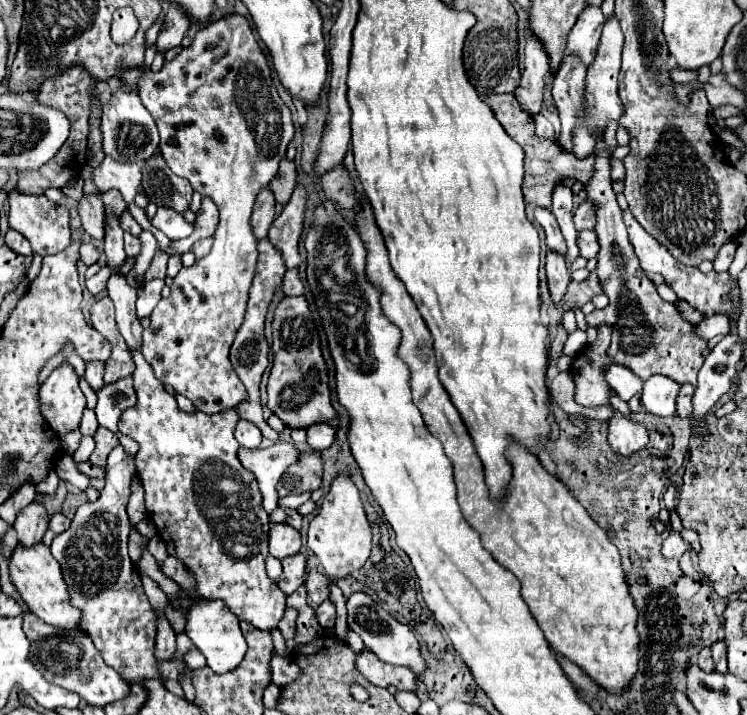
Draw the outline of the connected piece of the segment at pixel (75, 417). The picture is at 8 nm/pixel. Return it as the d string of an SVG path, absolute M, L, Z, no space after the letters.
M70 363L56 367L40 387L42 415L56 435L64 435L80 425L86 397L78 387L78 375Z

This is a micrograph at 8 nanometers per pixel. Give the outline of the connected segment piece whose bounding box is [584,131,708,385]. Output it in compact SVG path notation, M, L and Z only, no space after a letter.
M596 131L596 161L592 179L588 181L586 195L588 201L596 205L596 235L600 241L600 253L598 253L598 283L608 295L610 303L604 309L592 311L586 321L592 327L608 325L612 327L612 343L608 347L608 359L612 359L616 365L628 367L634 375L640 379L648 379L652 375L666 375L678 385L690 383L696 385L696 373L700 371L704 363L704 351L708 349L708 341L700 337L692 323L688 323L676 305L666 303L654 283L646 277L644 271L640 271L640 263L636 259L636 253L632 251L632 245L628 243L628 233L622 221L622 209L616 201L616 195L612 191L612 177L610 177L610 153L604 143L604 133Z

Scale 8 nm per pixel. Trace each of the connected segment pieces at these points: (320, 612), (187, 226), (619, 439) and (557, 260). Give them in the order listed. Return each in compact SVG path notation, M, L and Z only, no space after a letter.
M324 601L318 609L316 609L316 615L318 615L318 621L322 627L334 627L336 623L336 607L332 601Z
M158 207L156 215L150 219L150 223L156 229L160 229L170 241L184 239L184 237L192 235L192 231L194 231L194 223L188 223L180 213L176 213L174 209L168 209L168 207Z
M614 411L612 419L608 421L608 443L614 451L630 455L648 443L648 429Z
M554 251L546 253L546 277L548 277L548 289L552 301L558 305L568 289L570 275L566 267L566 259Z

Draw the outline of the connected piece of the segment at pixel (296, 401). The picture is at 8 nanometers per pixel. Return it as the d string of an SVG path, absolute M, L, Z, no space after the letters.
M304 295L284 297L274 313L272 323L274 365L268 379L268 409L280 417L290 429L308 429L312 423L334 419L338 413L332 407L328 387L328 365L322 355L318 327Z

